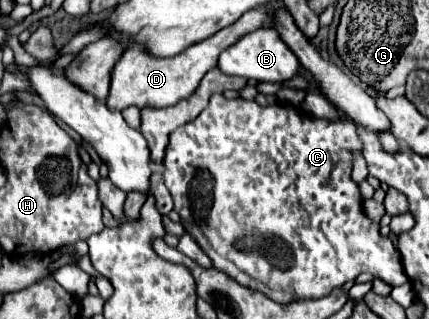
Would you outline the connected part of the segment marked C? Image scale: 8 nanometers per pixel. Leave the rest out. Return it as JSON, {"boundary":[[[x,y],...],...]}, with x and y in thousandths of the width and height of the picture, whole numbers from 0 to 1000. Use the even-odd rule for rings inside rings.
{"boundary":[[[515,292],[492,298],[483,342],[455,367],[455,379],[441,379],[436,392],[422,392],[399,417],[399,442],[389,455],[385,480],[385,580],[403,611],[408,661],[422,674],[422,699],[431,724],[464,762],[464,774],[497,812],[501,843],[529,856],[538,875],[548,875],[562,893],[576,893],[585,906],[599,906],[632,931],[646,950],[674,950],[688,937],[716,937],[716,931],[753,931],[772,918],[781,900],[795,900],[800,887],[828,875],[837,856],[855,850],[869,868],[893,875],[911,900],[939,893],[953,881],[949,856],[939,856],[939,824],[930,806],[930,787],[916,774],[907,743],[888,743],[883,699],[869,699],[846,668],[846,624],[837,580],[818,561],[818,473],[837,467],[837,429],[828,417],[828,392],[814,379],[762,379],[725,367],[720,354],[706,354],[692,335],[678,329],[622,329],[608,335],[594,317],[571,310],[529,310]]]}

